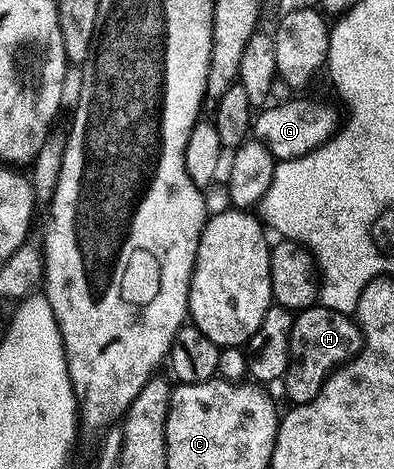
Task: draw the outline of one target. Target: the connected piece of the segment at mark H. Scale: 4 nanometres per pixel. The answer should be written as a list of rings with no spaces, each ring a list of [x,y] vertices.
[[[322,306],[304,308],[295,316],[291,327],[291,361],[281,387],[287,391],[292,405],[308,404],[321,390],[327,377],[341,364],[346,364],[363,348],[363,333],[346,312]]]

